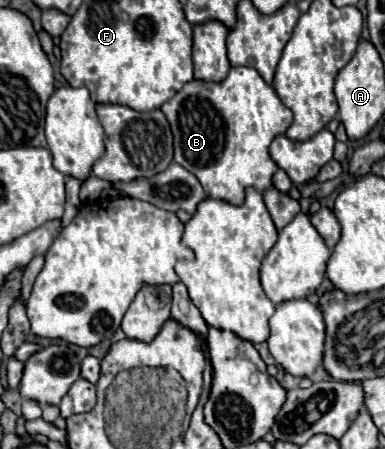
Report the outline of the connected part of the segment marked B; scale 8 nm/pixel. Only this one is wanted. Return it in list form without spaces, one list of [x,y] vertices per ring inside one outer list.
[[[234,66],[222,82],[192,80],[162,106],[162,112],[170,122],[174,136],[174,162],[192,172],[210,198],[226,200],[238,206],[244,202],[244,188],[252,186],[262,192],[272,184],[272,174],[278,166],[270,158],[268,146],[292,124],[292,110],[280,102],[274,88],[270,88],[254,68]]]

